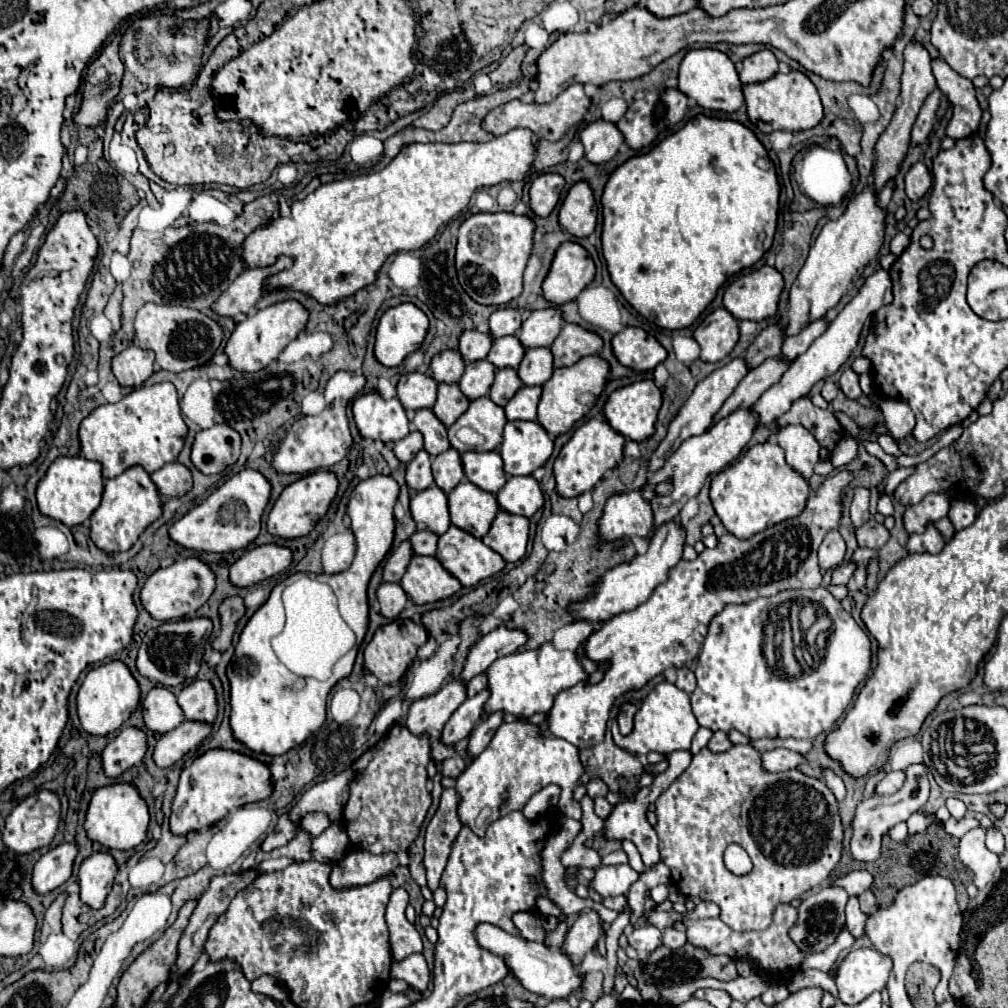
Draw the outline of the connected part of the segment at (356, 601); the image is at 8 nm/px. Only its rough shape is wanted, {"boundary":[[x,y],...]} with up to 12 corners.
{"boundary":[[362,480],[348,504],[356,558],[316,580],[344,592],[358,644],[368,628],[368,582],[392,548],[400,486]]}

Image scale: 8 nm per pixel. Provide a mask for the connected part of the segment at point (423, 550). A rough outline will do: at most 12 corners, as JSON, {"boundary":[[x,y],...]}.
{"boundary":[[430,530],[412,534],[414,554],[434,556],[438,534]]}

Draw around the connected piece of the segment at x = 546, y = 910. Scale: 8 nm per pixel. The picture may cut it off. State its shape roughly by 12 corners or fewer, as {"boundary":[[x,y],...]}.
{"boundary":[[547,897],[537,899],[541,915],[558,916],[559,923],[566,916]]}

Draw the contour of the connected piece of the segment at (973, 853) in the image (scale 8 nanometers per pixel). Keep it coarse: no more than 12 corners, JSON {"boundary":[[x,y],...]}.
{"boundary":[[982,828],[960,840],[960,860],[982,890],[998,866]]}

